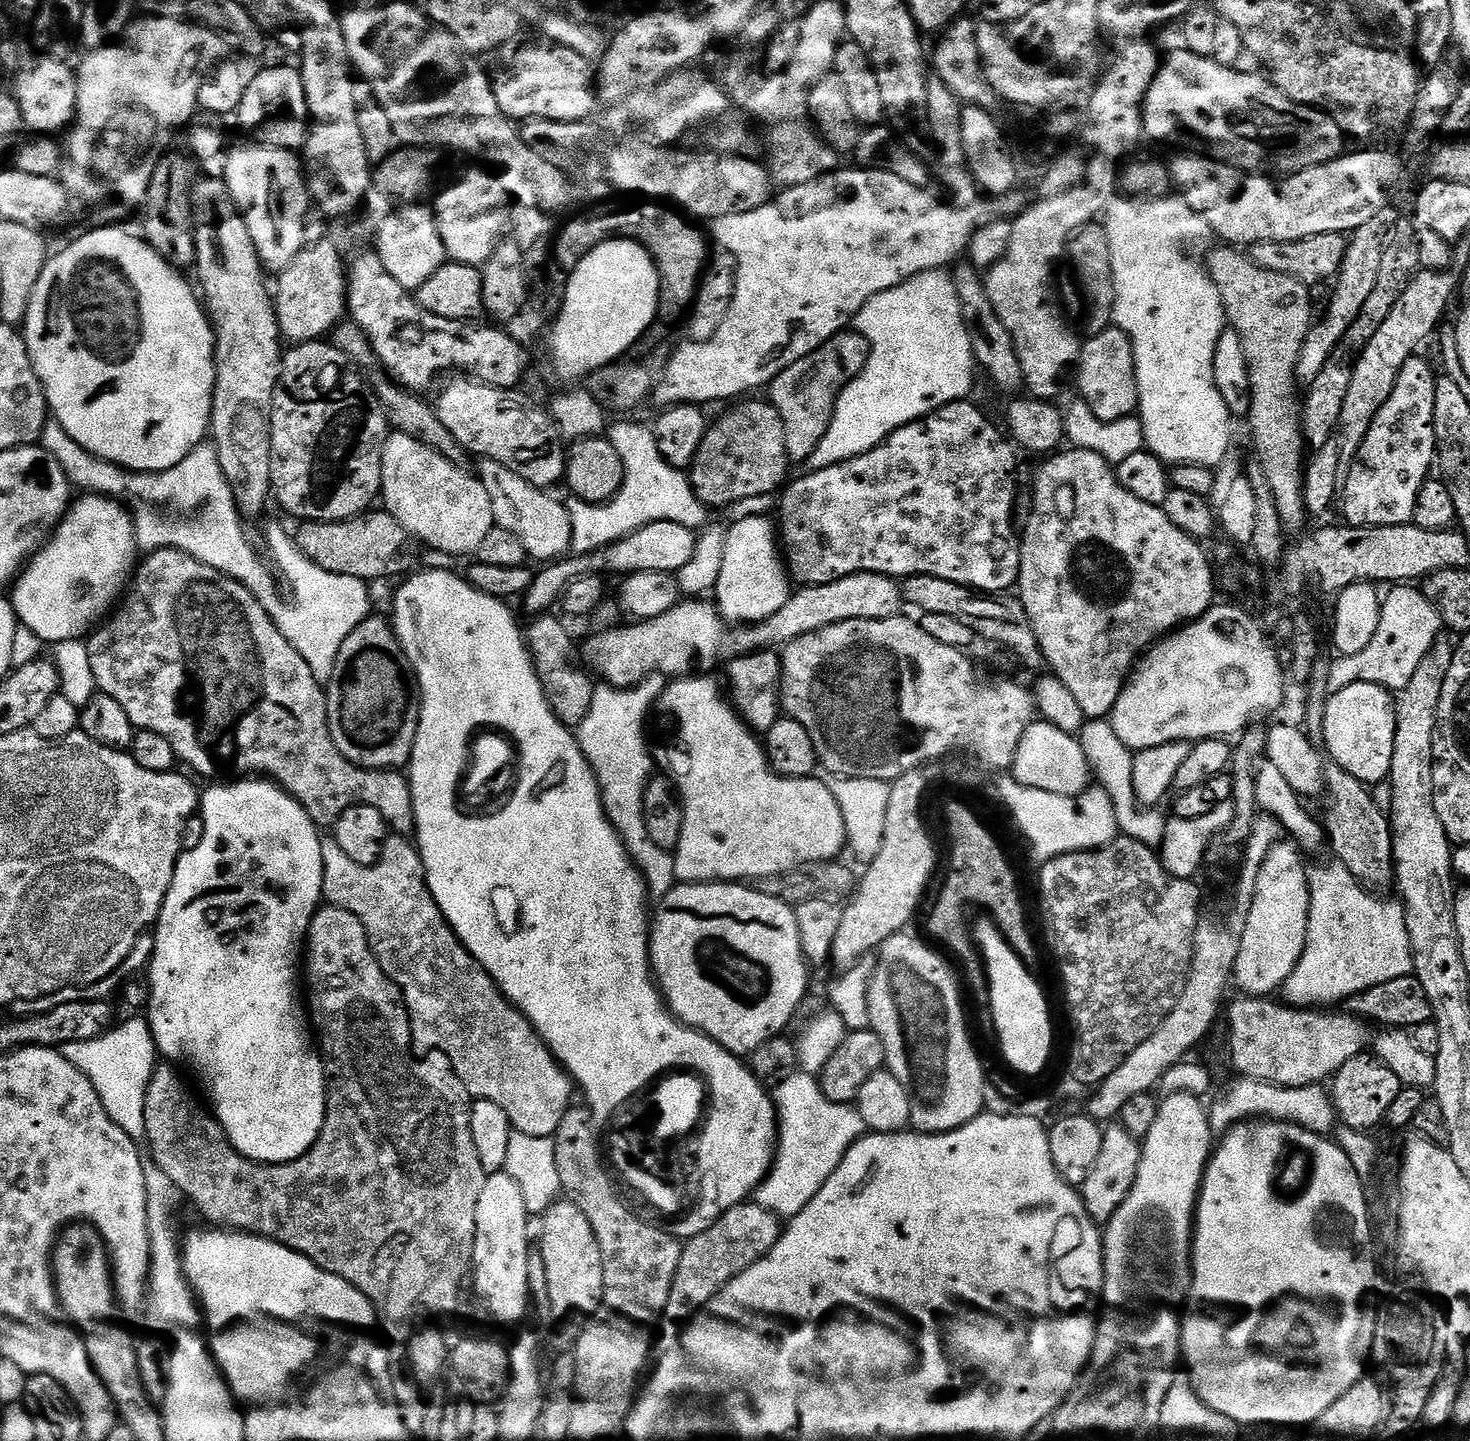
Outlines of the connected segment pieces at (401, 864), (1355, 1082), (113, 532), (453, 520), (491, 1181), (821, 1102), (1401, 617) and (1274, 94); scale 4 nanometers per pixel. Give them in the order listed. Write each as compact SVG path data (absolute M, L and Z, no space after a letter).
M399 834L389 835L380 860L370 868L350 862L346 854L332 846L325 847L324 859L331 864L324 874L327 891L340 888L337 907L349 908L359 918L382 970L404 996L413 1041L419 1047L421 1044L421 1049L446 1054L470 1095L476 1100L502 1106L515 1131L534 1138L555 1137L562 1118L573 1103L574 1081L544 1045L532 1023L508 1003L488 971L464 949L464 943L440 913L440 907L428 889L417 845Z
M1361 1054L1350 1058L1350 1062L1346 1062L1346 1066L1342 1066L1342 1070L1338 1070L1330 1081L1332 1105L1339 1123L1345 1128L1358 1130L1361 1134L1367 1133L1367 1128L1383 1125L1401 1087L1398 1074L1394 1074L1394 1070L1390 1070L1390 1066L1382 1063L1375 1054Z
M84 494L81 497L69 503L52 539L28 561L10 588L10 601L19 623L48 646L67 640L84 640L117 607L138 567L136 527L131 511L111 496Z
M393 431L382 450L382 493L383 507L421 545L444 552L453 558L471 557L486 534L496 527L494 506L486 486L475 475L460 469L459 463L445 458L430 446Z
M494 1172L489 1175L482 1186L482 1194L478 1194L478 1210L476 1211L476 1241L472 1255L472 1268L476 1272L476 1293L479 1299L488 1305L488 1314L493 1321L500 1324L516 1324L530 1312L528 1295L528 1223L530 1217L526 1210L526 1198L522 1198L522 1190L508 1172Z
M797 1070L786 1082L775 1085L776 1106L776 1155L768 1177L756 1187L755 1203L766 1206L776 1216L791 1218L797 1216L826 1186L826 1178L838 1170L842 1158L865 1135L862 1114L852 1104L835 1104L822 1094L820 1081L815 1075Z
M1392 586L1387 589L1380 606L1378 618L1378 630L1374 630L1374 638L1370 638L1370 646L1358 654L1349 656L1337 655L1330 663L1330 678L1328 679L1329 693L1341 692L1346 686L1354 686L1358 682L1370 682L1381 684L1389 690L1399 690L1414 678L1422 658L1430 652L1430 646L1434 646L1436 640L1441 639L1444 620L1438 614L1434 605L1425 598L1423 591L1416 586Z
M1187 50L1179 51L1172 52L1169 56L1165 55L1163 57L1160 68L1156 71L1154 82L1148 87L1148 93L1144 95L1145 137L1150 138L1150 136L1153 136L1156 140L1173 140L1176 144L1193 144L1196 147L1193 149L1207 154L1211 159L1220 160L1224 164L1230 164L1233 168L1240 169L1241 172L1251 172L1273 178L1293 176L1295 172L1301 172L1307 168L1313 168L1319 164L1337 160L1345 151L1344 143L1346 143L1346 137L1344 131L1338 126L1338 122L1334 122L1334 118L1330 118L1325 112L1320 112L1316 108L1311 108L1310 106L1299 104L1290 98L1286 98L1286 94L1282 94L1282 90L1278 90L1267 75L1261 74L1255 76L1254 74L1246 74L1242 70L1237 70L1235 67L1226 64L1220 64L1209 57L1199 56Z

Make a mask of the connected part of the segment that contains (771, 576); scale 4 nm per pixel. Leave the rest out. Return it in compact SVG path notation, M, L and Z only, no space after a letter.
M744 516L725 531L722 570L714 589L714 603L725 620L747 626L770 619L786 606L790 595L788 584L790 577L774 535L773 521L771 524L764 516Z

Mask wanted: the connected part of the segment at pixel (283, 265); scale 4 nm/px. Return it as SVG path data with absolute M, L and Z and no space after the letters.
M263 142L248 144L245 148L236 148L227 153L228 161L224 164L222 179L228 185L228 192L232 201L240 209L246 230L250 230L250 238L254 238L254 246L260 255L260 263L269 273L279 274L285 272L298 258L298 254L306 246L304 240L304 223L308 220L310 197L308 195L308 181L304 174L304 165L301 157L291 148L275 148Z

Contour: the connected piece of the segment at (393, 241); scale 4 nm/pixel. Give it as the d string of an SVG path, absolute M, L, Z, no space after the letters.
M409 206L399 208L380 228L375 229L376 247L374 252L379 256L382 266L386 266L393 278L402 287L415 290L422 287L448 260L448 251L440 237L440 230L436 225L436 218L431 207Z

